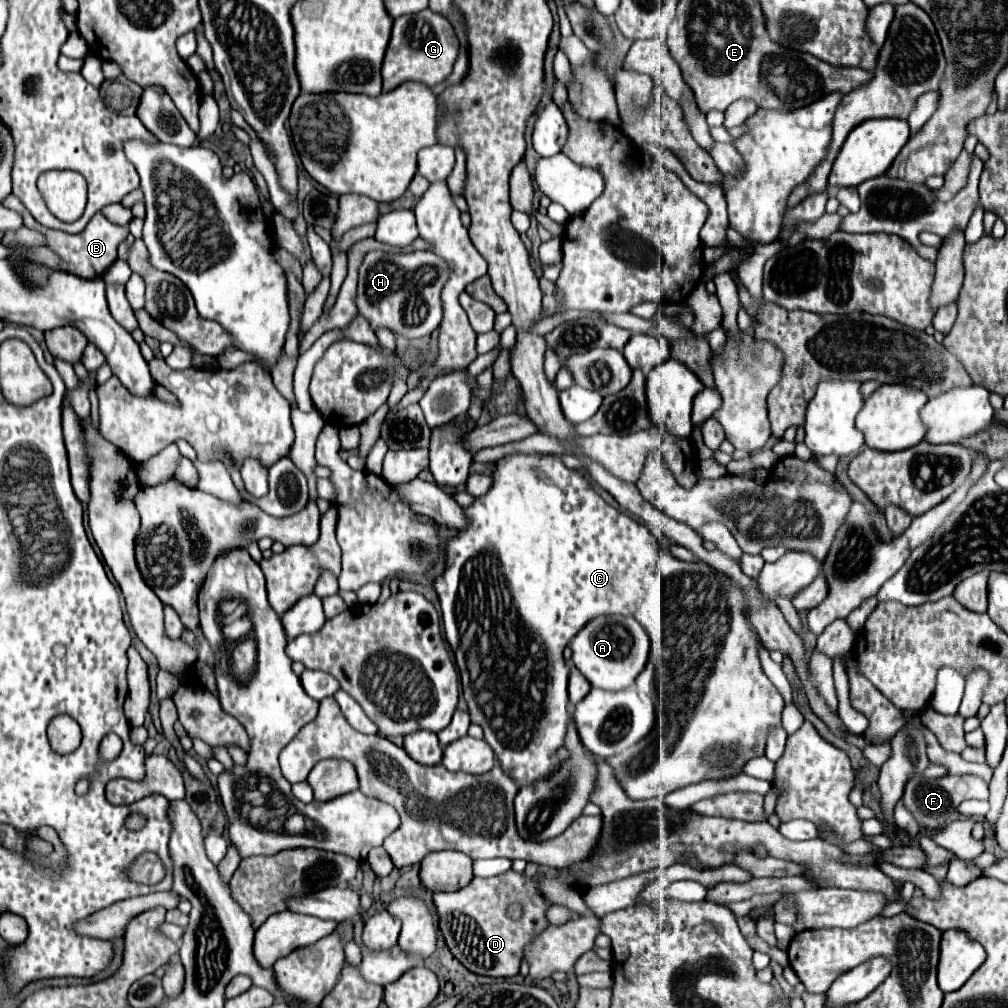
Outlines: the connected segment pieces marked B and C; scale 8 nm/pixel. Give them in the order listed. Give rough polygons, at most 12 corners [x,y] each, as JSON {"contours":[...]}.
{"contours":[[[13,194],[3,206],[45,234],[67,272],[97,278],[117,260],[125,226],[101,212],[79,234],[41,226]],[[553,454],[495,462],[435,578],[471,722],[557,770],[563,650],[659,580]]]}

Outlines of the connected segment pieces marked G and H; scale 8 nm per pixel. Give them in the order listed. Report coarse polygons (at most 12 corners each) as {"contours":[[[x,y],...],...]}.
{"contours":[[[427,8],[393,20],[383,92],[453,72],[459,40]],[[369,252],[357,310],[407,340],[443,318],[447,262]]]}

